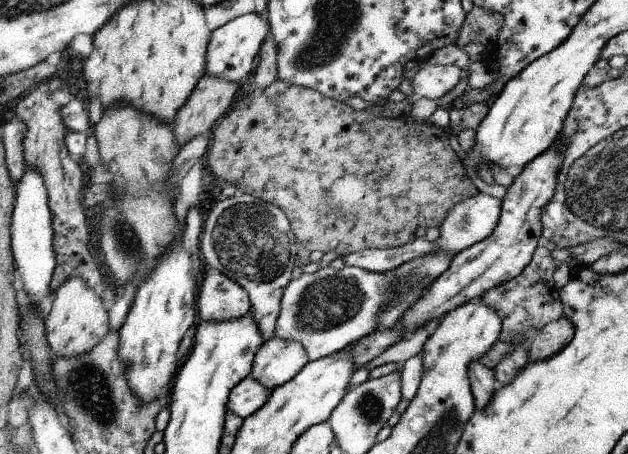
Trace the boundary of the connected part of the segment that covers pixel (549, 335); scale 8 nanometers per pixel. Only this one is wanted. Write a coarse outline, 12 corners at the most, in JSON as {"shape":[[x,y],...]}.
{"shape":[[567,314],[530,342],[527,364],[556,354],[573,339]]}

